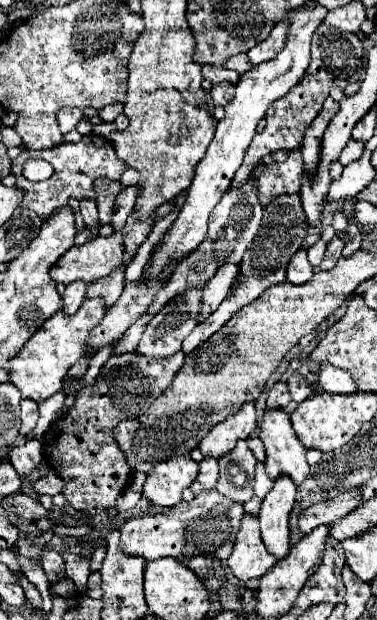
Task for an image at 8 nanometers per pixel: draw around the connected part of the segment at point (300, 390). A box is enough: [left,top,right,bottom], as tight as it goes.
[287,371,315,403]

